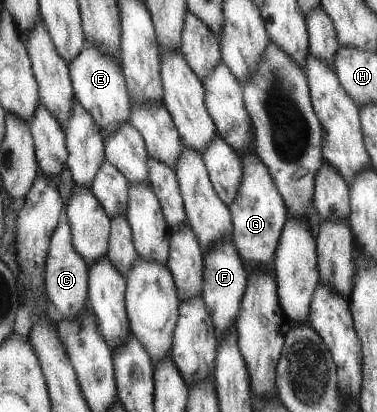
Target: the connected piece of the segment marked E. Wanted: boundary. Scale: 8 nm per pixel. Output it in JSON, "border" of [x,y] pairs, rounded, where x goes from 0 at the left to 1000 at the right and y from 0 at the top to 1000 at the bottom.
{"border":[[[223,97],[202,143],[180,153],[180,167],[194,238],[233,269],[255,313],[265,318],[271,342],[281,342],[292,323],[302,323],[324,299],[342,294],[345,255],[321,163],[313,163],[313,153],[292,133],[271,129],[249,100]]]}

